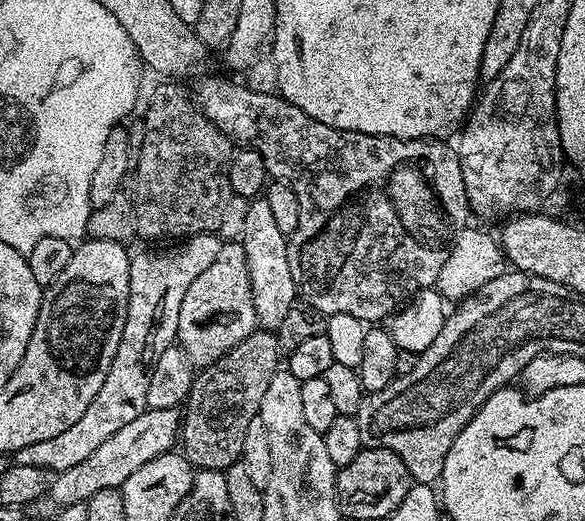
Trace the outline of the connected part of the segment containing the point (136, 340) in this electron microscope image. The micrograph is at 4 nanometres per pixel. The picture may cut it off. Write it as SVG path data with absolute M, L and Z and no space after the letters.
M217 234L191 235L177 245L170 245L167 251L142 251L135 254L130 261L130 300L124 333L120 337L120 345L116 349L116 357L108 369L108 377L104 377L104 385L100 385L100 393L84 409L84 417L72 425L72 429L64 429L60 437L48 437L48 441L40 441L28 445L16 452L19 463L42 467L47 473L60 473L64 469L72 469L72 465L84 461L100 444L108 441L112 433L124 429L124 425L136 421L147 411L148 383L151 368L146 363L146 346L150 338L159 331L162 335L177 336L180 321L180 305L184 301L184 293L188 293L188 285L216 261L216 253L220 253L223 240Z

